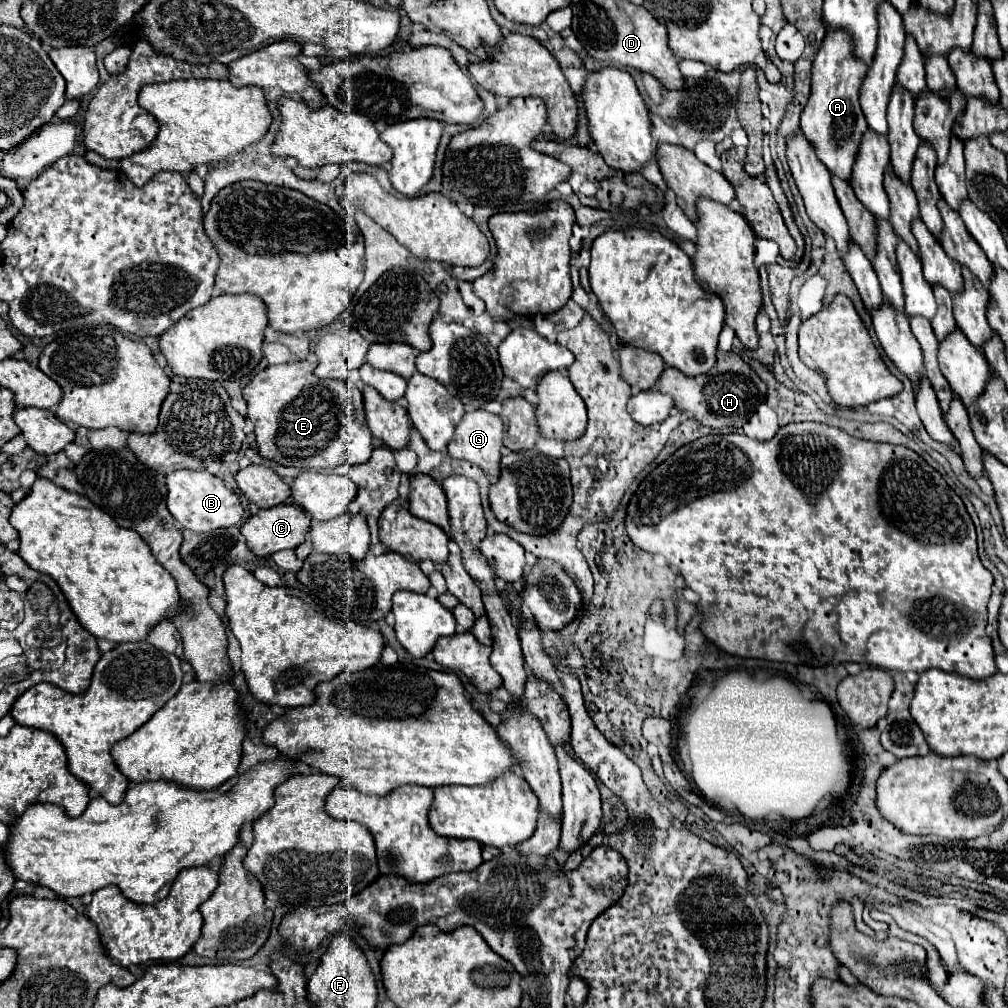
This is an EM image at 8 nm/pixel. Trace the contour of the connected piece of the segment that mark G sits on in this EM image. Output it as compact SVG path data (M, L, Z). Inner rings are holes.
M484 409L464 415L454 441L448 443L448 453L454 459L470 461L478 465L486 475L500 477L500 457L502 457L504 423L498 415Z

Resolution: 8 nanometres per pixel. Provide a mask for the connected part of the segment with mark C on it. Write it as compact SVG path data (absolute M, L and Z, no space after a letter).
M282 503L278 507L270 507L270 509L260 509L258 515L250 517L244 525L242 525L242 535L250 547L250 551L258 557L268 557L274 555L276 551L282 549L296 549L298 545L302 545L306 541L308 529L310 529L310 515L306 515L306 511L302 511L298 505L288 505Z

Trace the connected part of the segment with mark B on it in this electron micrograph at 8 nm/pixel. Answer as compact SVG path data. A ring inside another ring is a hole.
M180 469L174 471L166 477L166 487L168 487L168 511L180 523L184 529L204 533L204 531L214 531L218 527L230 527L240 523L244 509L240 505L240 497L228 489L220 477L208 473L208 471L190 471L190 469Z

